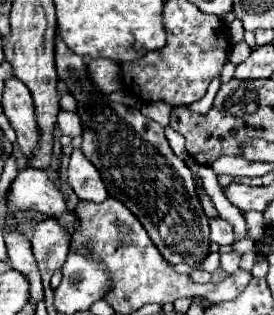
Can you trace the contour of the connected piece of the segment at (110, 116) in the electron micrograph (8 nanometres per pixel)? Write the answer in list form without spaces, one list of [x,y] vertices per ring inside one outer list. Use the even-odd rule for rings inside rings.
[[[56,34],[56,72],[76,98],[76,114],[82,120],[82,154],[98,168],[108,194],[118,198],[144,224],[162,258],[176,266],[180,262],[194,270],[210,254],[210,226],[194,188],[190,168],[172,152],[160,124],[142,116],[138,108],[108,102],[90,80],[84,58],[76,56]]]

